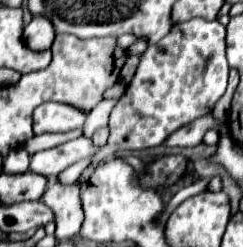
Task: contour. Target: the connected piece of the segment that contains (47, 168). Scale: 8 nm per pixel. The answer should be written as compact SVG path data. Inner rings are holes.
M80 137L80 139L68 141L68 143L56 145L52 149L34 153L32 161L30 161L30 171L44 175L44 177L54 177L60 171L64 171L68 165L72 165L84 157L96 155L96 153L98 153L98 149L92 145L92 141L86 137Z

